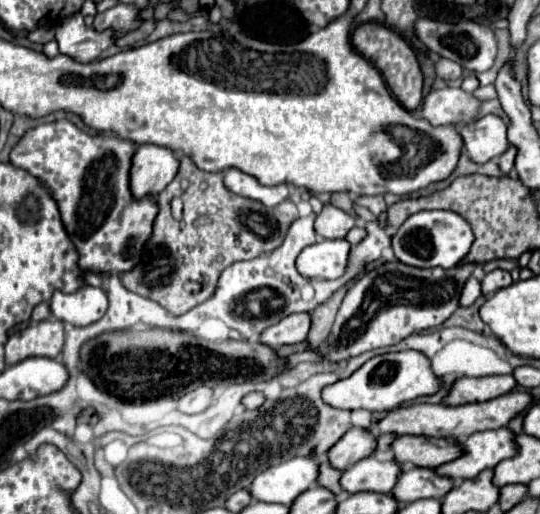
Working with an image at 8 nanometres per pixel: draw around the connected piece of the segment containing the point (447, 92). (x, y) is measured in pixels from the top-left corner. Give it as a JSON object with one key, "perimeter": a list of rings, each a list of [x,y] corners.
{"perimeter":[[[445,86],[441,90],[431,90],[425,96],[419,114],[433,126],[461,124],[473,120],[479,106],[481,102],[473,100],[473,94],[467,94],[461,88]]]}

